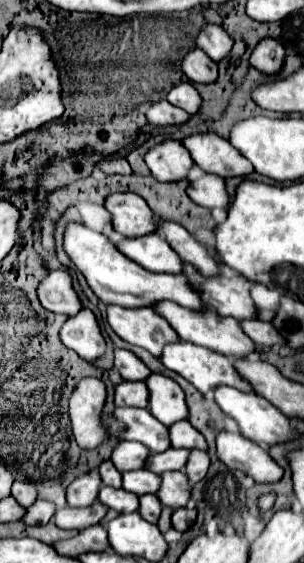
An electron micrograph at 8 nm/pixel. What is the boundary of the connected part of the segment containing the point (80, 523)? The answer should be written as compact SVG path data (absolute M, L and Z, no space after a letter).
M95 500L87 508L73 508L73 506L57 508L53 514L53 522L63 530L85 530L93 524L99 524L105 512L107 508L99 500Z

